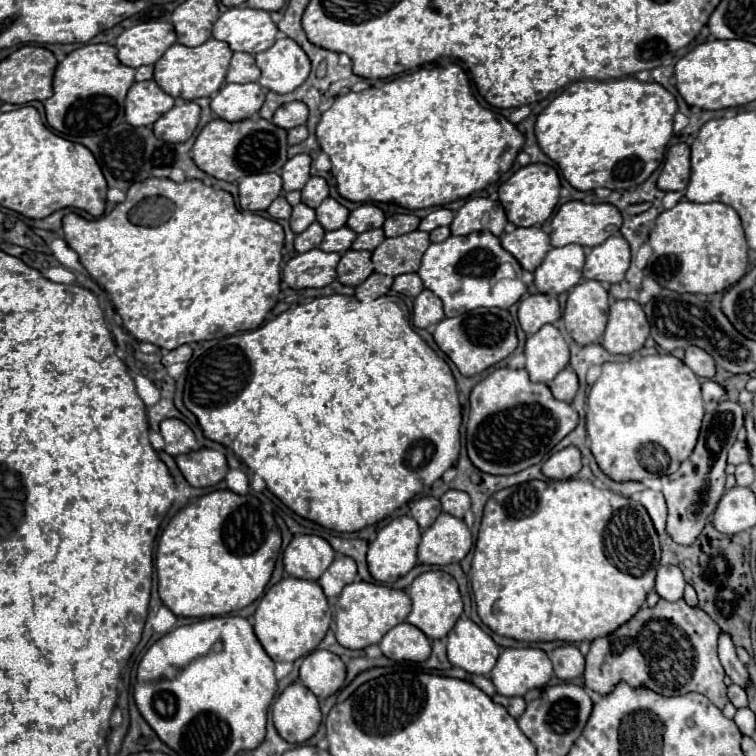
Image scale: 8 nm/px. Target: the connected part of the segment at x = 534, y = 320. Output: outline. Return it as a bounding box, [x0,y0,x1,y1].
[519,294,561,336]

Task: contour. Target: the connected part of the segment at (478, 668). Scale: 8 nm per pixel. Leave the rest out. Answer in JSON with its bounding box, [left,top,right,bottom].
[447,618,499,676]

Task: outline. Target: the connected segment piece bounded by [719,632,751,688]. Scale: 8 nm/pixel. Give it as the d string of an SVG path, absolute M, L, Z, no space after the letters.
M725 632L719 636L719 660L721 660L723 668L725 668L725 674L733 680L733 684L737 684L741 688L747 688L751 684L749 672L739 662L739 658L735 654L735 646L733 646L729 634L725 634Z

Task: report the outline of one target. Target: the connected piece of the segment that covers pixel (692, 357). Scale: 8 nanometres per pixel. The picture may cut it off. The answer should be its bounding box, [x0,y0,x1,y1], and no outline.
[683,348,715,380]

